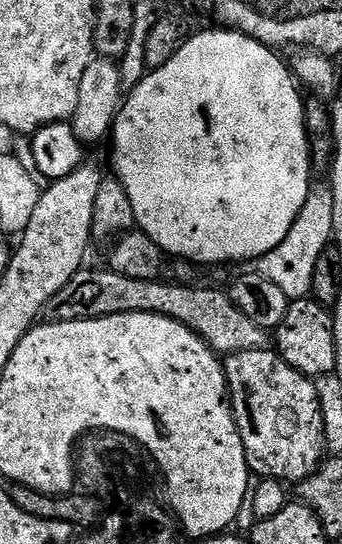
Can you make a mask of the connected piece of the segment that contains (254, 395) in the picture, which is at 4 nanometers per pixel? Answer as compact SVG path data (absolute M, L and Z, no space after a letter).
M269 347L244 349L228 354L224 358L223 368L229 404L233 418L237 421L237 430L243 439L245 458L250 470L254 474L274 477L275 480L286 483L304 481L319 464L322 456L321 439L326 436L318 386L306 374L288 365L280 353Z

